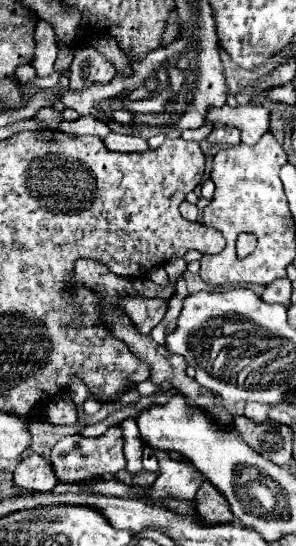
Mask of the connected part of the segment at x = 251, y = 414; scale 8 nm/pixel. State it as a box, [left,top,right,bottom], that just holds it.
[244,401,270,423]

